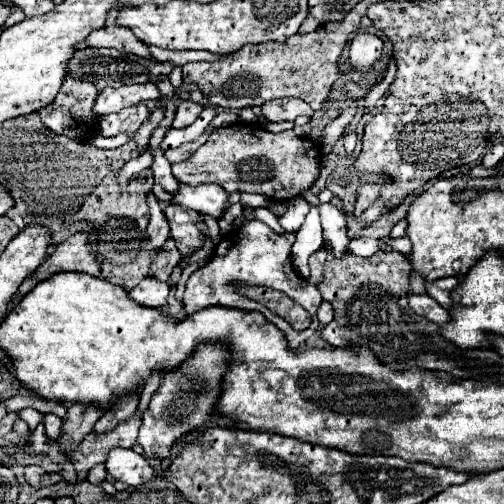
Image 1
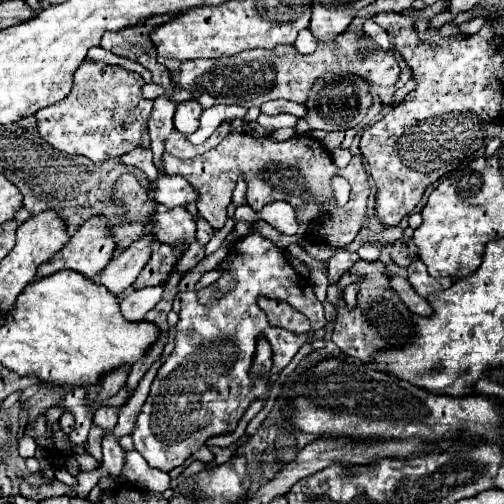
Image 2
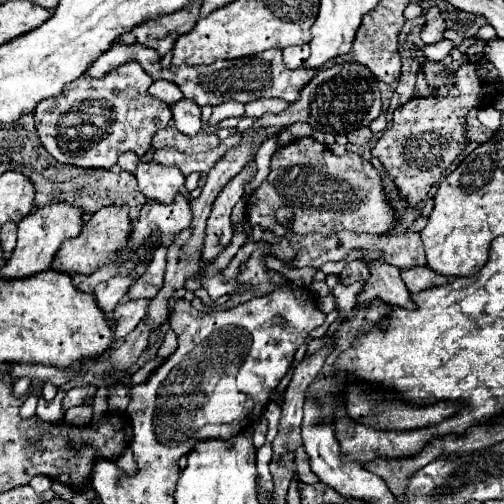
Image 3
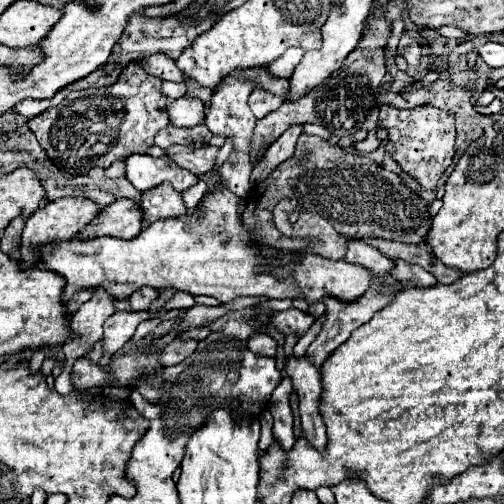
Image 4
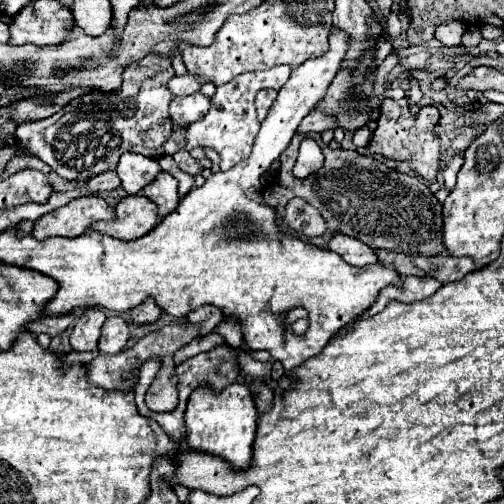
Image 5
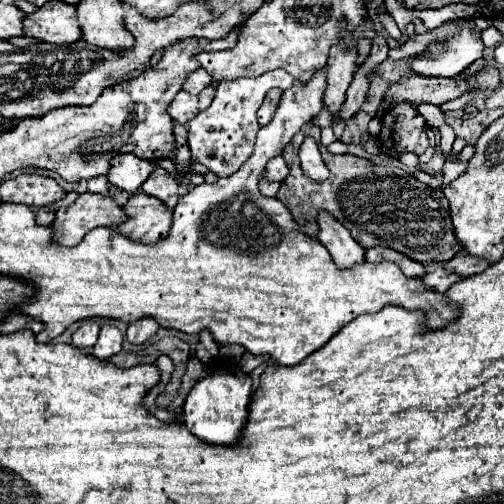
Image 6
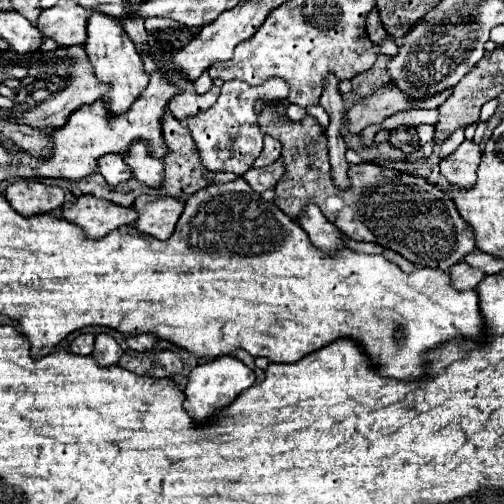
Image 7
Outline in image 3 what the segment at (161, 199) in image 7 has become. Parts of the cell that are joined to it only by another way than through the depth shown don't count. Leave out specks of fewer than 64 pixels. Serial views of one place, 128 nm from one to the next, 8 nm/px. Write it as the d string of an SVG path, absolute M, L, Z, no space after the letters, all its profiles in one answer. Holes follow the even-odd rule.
M106 206L92 214L92 218L82 226L82 232L76 238L70 238L62 244L62 248L56 252L52 268L60 272L74 272L74 274L92 274L98 266L106 264L112 254L122 250L128 242L130 232L130 218L128 218L128 206Z

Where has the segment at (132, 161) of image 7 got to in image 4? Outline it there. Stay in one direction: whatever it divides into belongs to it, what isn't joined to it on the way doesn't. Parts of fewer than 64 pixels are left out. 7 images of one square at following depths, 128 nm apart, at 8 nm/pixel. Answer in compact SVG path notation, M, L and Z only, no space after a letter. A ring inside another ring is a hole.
M160 184L148 192L142 194L140 208L144 212L142 226L150 226L156 220L166 220L166 218L180 218L186 214L186 206L182 202L180 192L176 192L168 184Z

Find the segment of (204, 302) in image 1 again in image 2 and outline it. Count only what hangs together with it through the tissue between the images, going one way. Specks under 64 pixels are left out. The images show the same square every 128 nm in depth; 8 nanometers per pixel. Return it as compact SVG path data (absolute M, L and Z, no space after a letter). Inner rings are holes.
M258 230L240 238L216 270L230 274L234 278L234 286L220 300L212 300L210 304L200 304L196 290L178 294L182 310L176 324L176 346L170 358L160 366L132 432L136 450L152 468L160 468L164 472L180 466L188 456L200 450L210 436L232 432L248 404L264 396L270 380L252 380L248 376L258 336L268 336L274 352L272 374L278 374L310 338L308 334L326 326L322 302L314 296L308 280L302 278L286 260L286 250L276 246ZM258 296L292 304L292 308L308 316L312 330L308 334L292 334L284 328L272 326L266 312L256 304Z

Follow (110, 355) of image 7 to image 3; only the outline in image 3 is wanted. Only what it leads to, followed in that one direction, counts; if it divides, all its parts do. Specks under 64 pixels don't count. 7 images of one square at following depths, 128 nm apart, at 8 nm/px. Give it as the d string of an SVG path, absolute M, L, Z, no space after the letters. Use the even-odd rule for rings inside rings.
M128 300L124 304L116 306L116 312L112 312L112 318L116 320L114 336L116 340L122 340L128 332L132 332L138 322L146 316L150 300Z

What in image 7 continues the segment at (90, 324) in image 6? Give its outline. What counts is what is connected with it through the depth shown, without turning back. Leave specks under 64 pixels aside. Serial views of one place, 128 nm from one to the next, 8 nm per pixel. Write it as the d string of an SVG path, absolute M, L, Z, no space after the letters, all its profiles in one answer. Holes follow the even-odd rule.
M82 332L82 334L78 334L70 342L70 352L76 352L76 354L92 354L92 350L94 350L94 334L90 334L90 332Z

